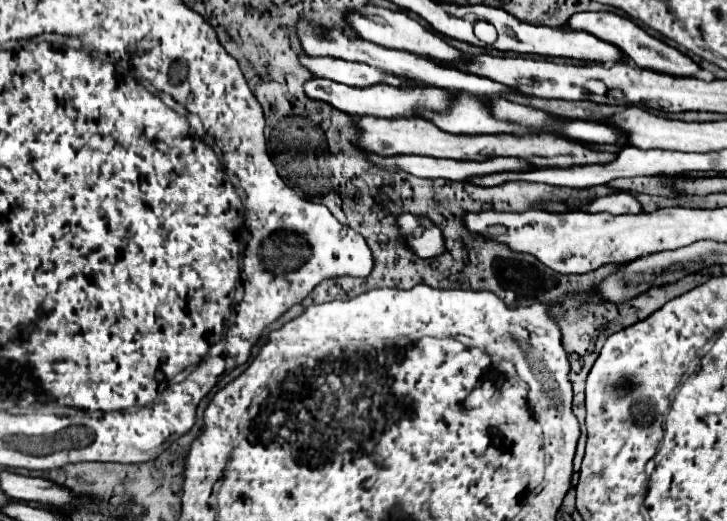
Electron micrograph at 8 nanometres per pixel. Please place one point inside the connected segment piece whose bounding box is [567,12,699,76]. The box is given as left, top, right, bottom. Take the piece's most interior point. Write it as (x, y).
(648, 52)

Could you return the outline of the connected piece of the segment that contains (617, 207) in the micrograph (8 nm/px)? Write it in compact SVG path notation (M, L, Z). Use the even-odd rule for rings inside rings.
M615 192L609 196L595 198L583 206L577 206L577 210L583 210L583 212L603 212L605 210L611 214L639 214L639 212L643 212L641 202L629 192Z

